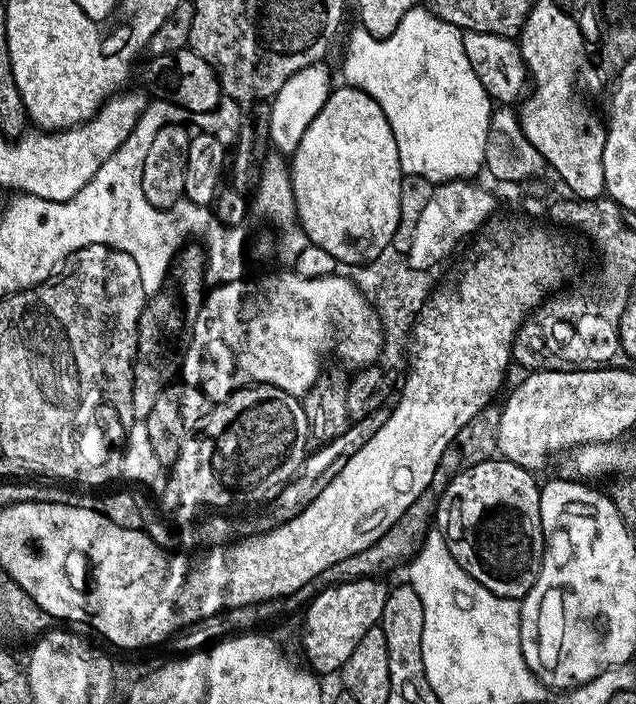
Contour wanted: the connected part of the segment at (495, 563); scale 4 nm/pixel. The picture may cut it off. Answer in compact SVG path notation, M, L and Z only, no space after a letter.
M503 458L478 462L459 472L442 488L436 505L435 527L448 542L450 554L486 590L519 601L534 586L544 560L544 527L540 513L541 485L531 471Z

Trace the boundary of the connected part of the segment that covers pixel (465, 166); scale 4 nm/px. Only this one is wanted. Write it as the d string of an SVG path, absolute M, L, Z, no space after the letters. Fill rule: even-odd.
M426 6L411 8L389 36L371 36L362 27L353 28L348 36L348 49L344 52L344 76L348 79L345 81L370 94L370 98L382 106L382 114L386 114L390 130L394 130L394 142L398 142L400 169L405 176L426 178L435 186L481 174L485 167L486 140L494 101L482 82L478 82L470 58L466 58L464 32L435 16Z

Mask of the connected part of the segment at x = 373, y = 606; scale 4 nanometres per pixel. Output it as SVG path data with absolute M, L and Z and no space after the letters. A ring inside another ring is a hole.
M380 578L347 580L344 584L327 588L312 599L303 616L304 656L312 663L313 673L339 673L366 630L379 625L390 591L389 585L384 585L384 582Z

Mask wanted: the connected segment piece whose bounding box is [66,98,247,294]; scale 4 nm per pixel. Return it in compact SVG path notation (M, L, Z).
M167 98L159 99L153 99L149 103L146 111L138 118L130 138L126 138L126 142L122 142L122 146L118 146L118 150L114 154L110 154L110 158L106 158L106 162L102 162L96 177L86 186L82 186L82 190L78 190L78 194L74 194L74 198L66 201L66 208L76 212L75 247L85 248L91 244L105 244L130 254L130 258L134 258L134 262L138 262L142 290L146 294L151 294L163 286L165 278L168 277L168 268L172 265L172 259L176 257L177 252L193 238L200 238L196 236L204 236L202 244L208 258L207 279L213 285L229 284L243 279L247 273L244 260L246 234L243 227L226 227L216 219L213 209L203 204L195 204L181 198L179 202L172 204L169 208L155 208L150 206L150 202L146 202L146 194L142 194L142 166L146 162L146 150L150 150L150 142L154 142L154 134L167 124L184 124L190 116L190 113L182 106L173 104Z

